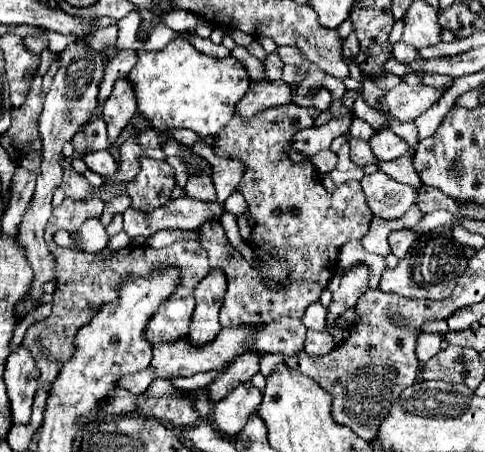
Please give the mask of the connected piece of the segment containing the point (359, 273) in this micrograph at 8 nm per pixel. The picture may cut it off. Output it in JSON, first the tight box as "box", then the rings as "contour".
{"box":[327,263,369,327],"contour":[[[365,263],[355,265],[349,273],[345,273],[341,277],[341,285],[339,289],[333,293],[333,301],[327,307],[327,327],[335,327],[335,321],[347,311],[353,309],[357,299],[369,289],[367,287],[367,279],[369,279],[369,271]]]}

